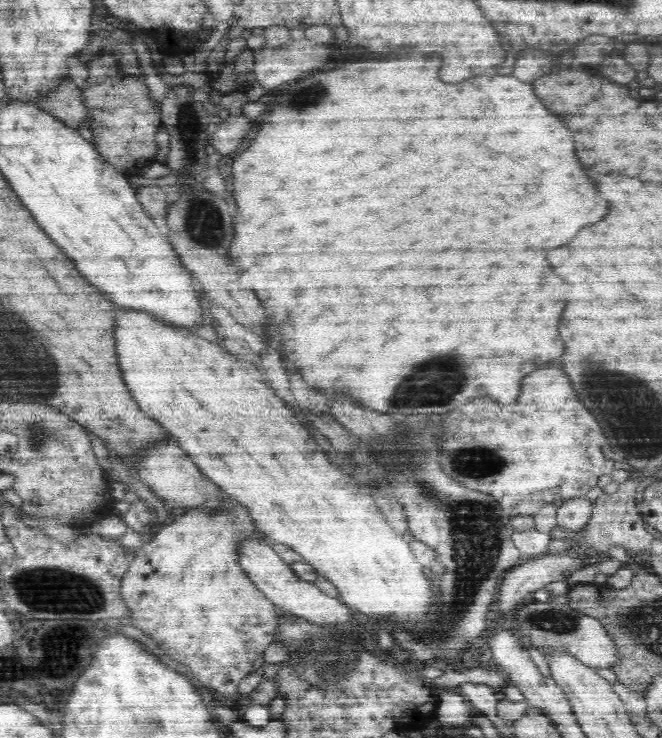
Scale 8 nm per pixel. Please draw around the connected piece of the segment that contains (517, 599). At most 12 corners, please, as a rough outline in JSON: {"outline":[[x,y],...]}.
{"outline":[[572,547],[524,557],[499,586],[503,614],[592,560]]}

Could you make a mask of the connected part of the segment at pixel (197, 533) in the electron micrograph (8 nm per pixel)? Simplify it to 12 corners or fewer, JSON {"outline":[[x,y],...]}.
{"outline":[[186,511],[120,578],[132,628],[216,700],[280,610],[234,517]]}

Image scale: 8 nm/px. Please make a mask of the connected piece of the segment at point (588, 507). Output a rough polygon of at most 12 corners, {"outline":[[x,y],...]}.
{"outline":[[584,498],[564,500],[557,527],[581,531],[593,515],[594,503]]}

